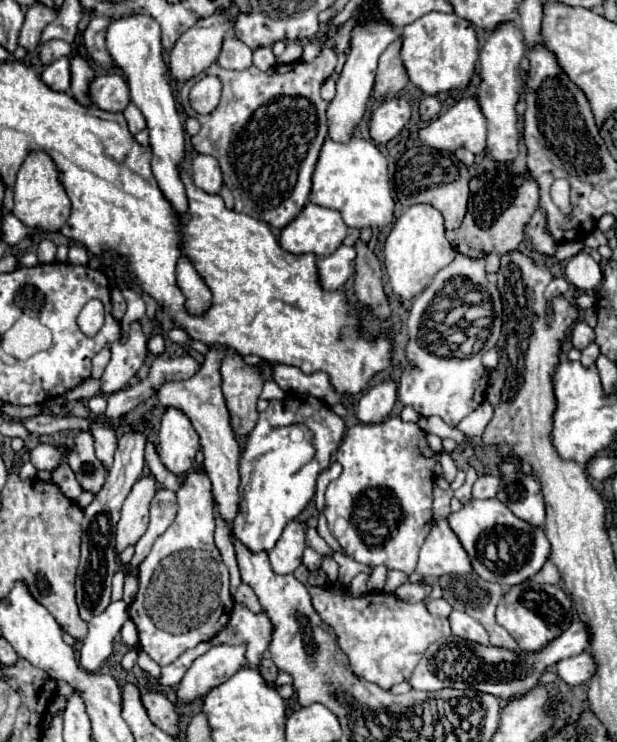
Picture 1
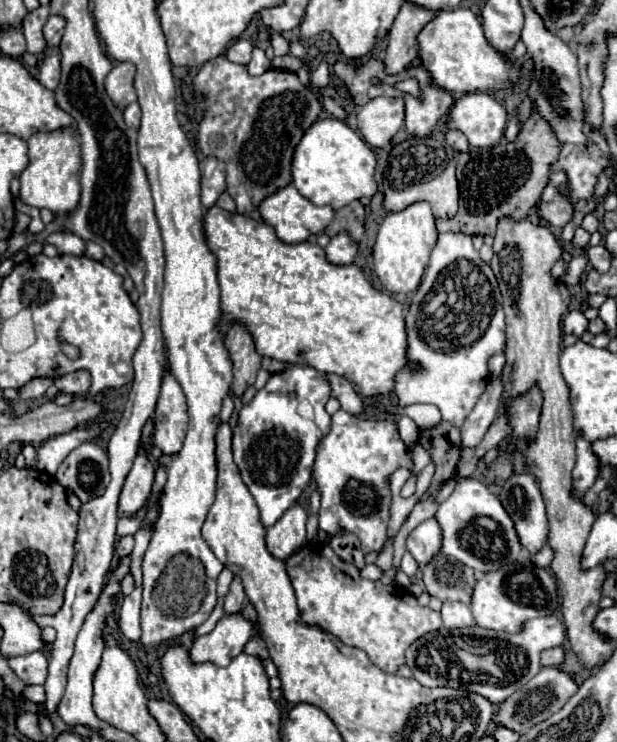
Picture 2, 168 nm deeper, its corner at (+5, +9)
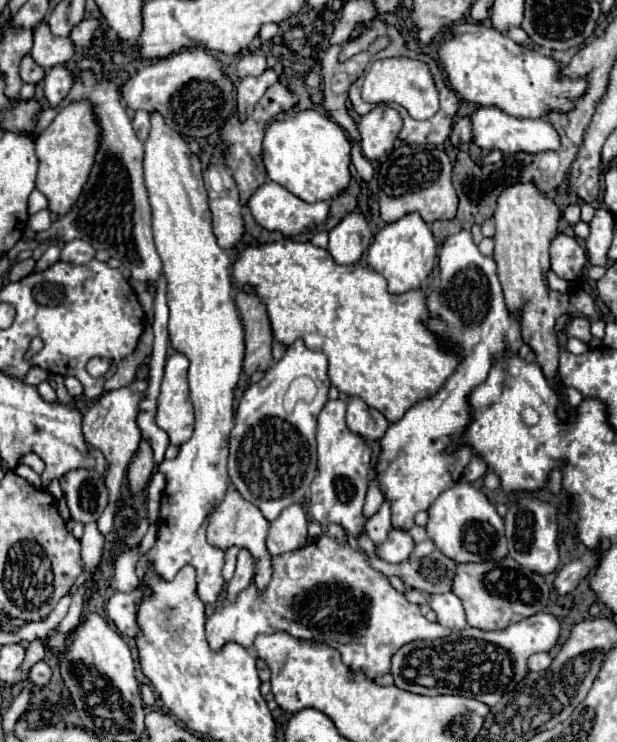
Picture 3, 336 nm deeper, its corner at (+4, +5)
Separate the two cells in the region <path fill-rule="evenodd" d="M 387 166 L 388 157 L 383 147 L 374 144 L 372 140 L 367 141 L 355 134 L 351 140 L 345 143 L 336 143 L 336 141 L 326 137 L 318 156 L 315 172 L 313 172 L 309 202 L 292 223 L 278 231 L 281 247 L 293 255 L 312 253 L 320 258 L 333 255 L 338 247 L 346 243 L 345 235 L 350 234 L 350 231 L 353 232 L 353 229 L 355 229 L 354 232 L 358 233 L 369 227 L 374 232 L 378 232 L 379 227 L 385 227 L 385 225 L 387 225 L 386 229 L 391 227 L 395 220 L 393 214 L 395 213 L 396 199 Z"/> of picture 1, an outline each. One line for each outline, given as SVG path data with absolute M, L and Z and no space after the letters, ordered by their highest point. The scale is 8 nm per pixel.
M355 134L345 143L336 143L326 137L313 172L309 202L340 211L351 232L355 229L354 232L358 233L367 227L378 232L377 229L385 225L387 229L395 220L393 214L396 203L387 166L388 157L383 147L372 140L367 141Z
M307 202L297 218L283 230L278 231L278 240L281 247L293 255L312 253L316 257L333 255L338 247L346 243L345 235L350 234L347 224L343 221L340 211Z

